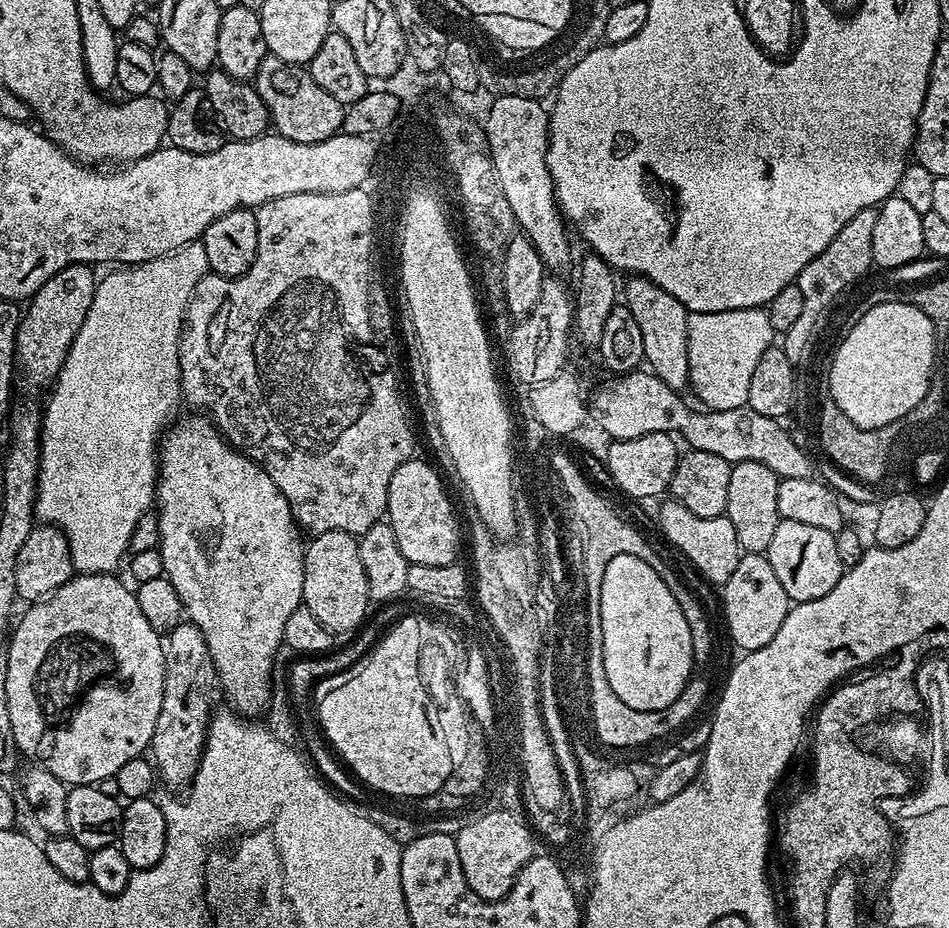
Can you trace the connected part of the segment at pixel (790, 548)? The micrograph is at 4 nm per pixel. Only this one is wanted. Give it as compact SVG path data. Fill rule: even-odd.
M781 520L778 530L774 530L774 538L770 538L766 555L770 566L774 566L774 574L778 574L778 582L782 582L782 590L786 590L789 601L797 604L822 598L822 594L830 594L830 590L834 590L834 586L846 571L838 558L836 533L822 530L819 526L805 526L802 522Z

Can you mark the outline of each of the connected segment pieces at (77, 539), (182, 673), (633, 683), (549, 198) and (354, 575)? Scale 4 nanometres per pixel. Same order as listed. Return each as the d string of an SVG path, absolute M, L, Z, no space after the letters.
M203 242L187 244L177 252L171 252L169 256L159 256L156 260L148 260L144 264L120 266L112 271L116 272L99 277L94 290L94 302L90 302L90 310L86 310L86 319L82 321L82 330L78 330L66 354L66 362L62 362L62 370L51 385L52 397L49 398L44 412L42 411L40 422L40 473L36 479L36 518L45 524L55 525L63 532L70 546L73 569L80 574L115 573L120 559L122 564L129 555L128 543L134 534L134 526L138 526L142 514L153 511L158 479L158 445L166 429L177 419L176 411L179 410L180 404L182 405L180 334L184 331L184 316L188 312L188 303L194 294L194 286L198 286L200 279L209 273L206 246Z
M182 622L177 628L167 633L164 640L164 689L162 690L162 714L158 714L158 726L154 726L154 738L150 745L150 759L156 769L156 775L168 787L168 790L184 790L192 783L192 779L196 776L196 771L200 765L200 759L204 753L204 743L208 740L208 725L212 723L214 715L214 707L212 708L212 688L217 687L216 667L210 658L210 650L206 646L206 638L202 638L202 630L198 630L198 626L191 622Z
M620 554L618 558L611 559L600 581L602 582L600 604L600 613L602 614L602 646L607 653L608 677L610 678L611 688L616 688L616 692L620 696L624 696L627 704L636 704L636 709L641 709L643 712L657 712L666 706L670 706L674 701L680 699L683 688L686 687L688 680L694 672L694 670L688 667L688 628L684 628L684 616L680 616L681 601L676 600L670 590L670 586L666 585L662 578L646 562L642 562L639 558L634 558L631 554Z
M498 96L491 102L482 125L506 202L513 210L519 231L538 250L545 269L564 268L572 260L572 244L568 241L570 228L556 201L548 169L549 113L539 99L530 97Z
M330 530L329 532L317 532L307 541L304 550L304 577L302 578L302 594L304 595L303 607L310 610L310 614L314 614L314 618L318 618L318 622L322 622L322 626L326 626L326 630L330 630L333 634L340 632L348 632L344 634L352 634L357 631L365 623L366 617L369 615L370 601L368 599L368 583L366 582L366 570L362 567L362 558L358 554L358 546L360 545L357 537L350 535L349 532L342 530Z

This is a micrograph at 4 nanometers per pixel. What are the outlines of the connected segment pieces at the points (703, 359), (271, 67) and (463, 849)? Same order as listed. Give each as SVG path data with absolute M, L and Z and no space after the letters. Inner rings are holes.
M735 308L734 310L722 310L721 312L693 312L688 317L688 357L690 366L688 367L688 382L691 391L696 391L696 396L701 400L705 409L711 410L734 410L747 405L748 395L750 394L750 378L758 365L758 360L766 350L774 344L774 333L770 326L770 318L764 308Z
M269 54L258 66L254 87L262 102L266 102L268 118L277 136L290 138L290 142L322 142L343 129L345 105L330 98L314 82L305 65L282 62L282 58Z
M493 811L470 821L465 828L463 825L455 833L458 862L462 862L462 874L466 874L470 890L474 890L478 898L486 901L502 899L514 886L522 866L526 866L526 862L530 862L534 855L534 832L529 821L515 812Z

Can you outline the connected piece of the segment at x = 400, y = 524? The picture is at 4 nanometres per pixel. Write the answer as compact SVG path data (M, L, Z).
M413 458L402 462L398 470L394 470L394 478L390 478L388 491L387 523L392 525L394 538L398 538L398 546L409 564L418 566L446 566L457 563L456 551L460 548L460 532L456 529L456 512L448 501L448 492L440 481L440 476L424 460Z

